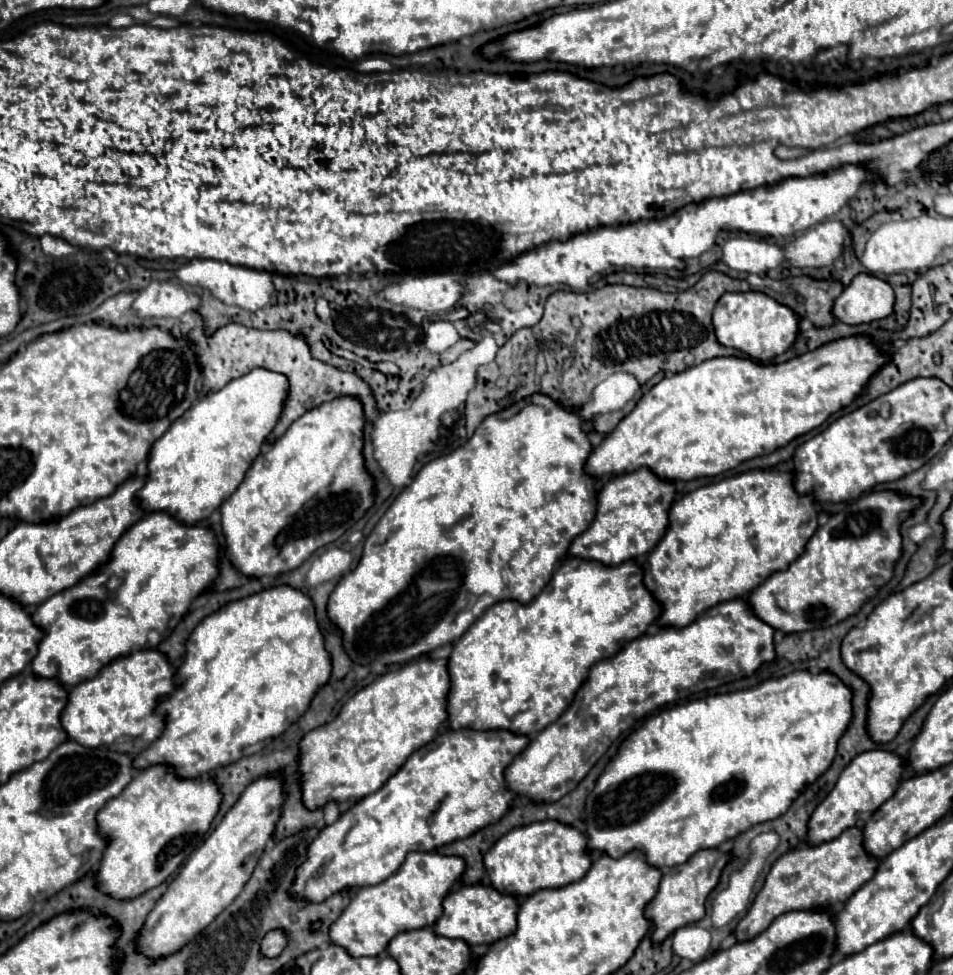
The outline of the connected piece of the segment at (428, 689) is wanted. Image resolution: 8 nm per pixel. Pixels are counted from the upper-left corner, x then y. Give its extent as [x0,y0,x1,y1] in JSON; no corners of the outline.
[299,658,451,810]

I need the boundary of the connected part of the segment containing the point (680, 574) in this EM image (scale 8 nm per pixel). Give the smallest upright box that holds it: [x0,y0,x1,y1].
[643,470,817,624]

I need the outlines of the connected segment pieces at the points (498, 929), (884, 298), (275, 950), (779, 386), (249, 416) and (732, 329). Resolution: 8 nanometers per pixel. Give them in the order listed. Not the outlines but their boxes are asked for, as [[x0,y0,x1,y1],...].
[[433,884,519,946],[833,274,895,324],[261,928,289,958],[585,334,891,480],[137,368,289,524],[715,292,799,360]]

